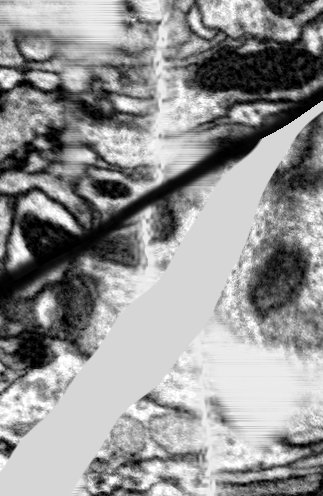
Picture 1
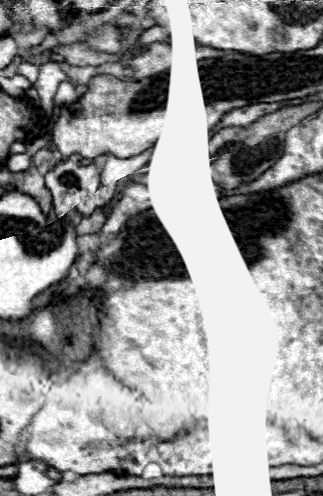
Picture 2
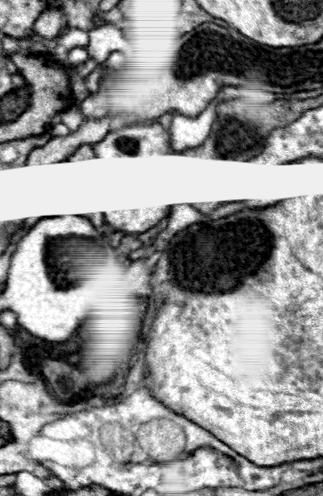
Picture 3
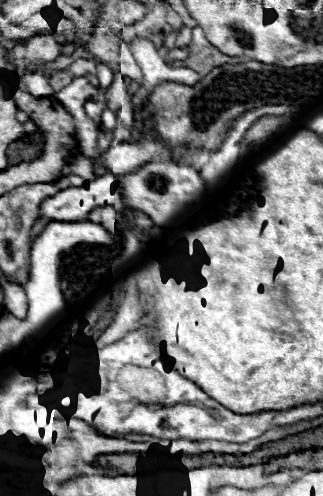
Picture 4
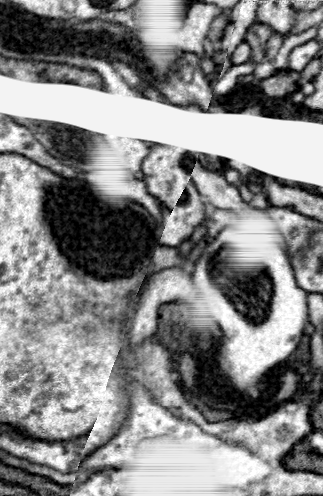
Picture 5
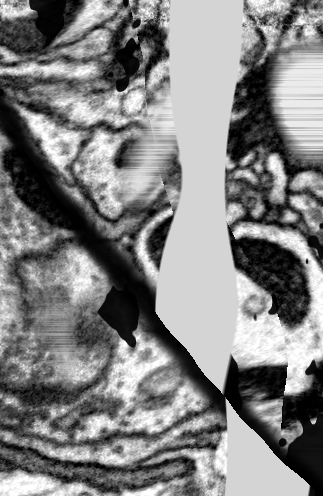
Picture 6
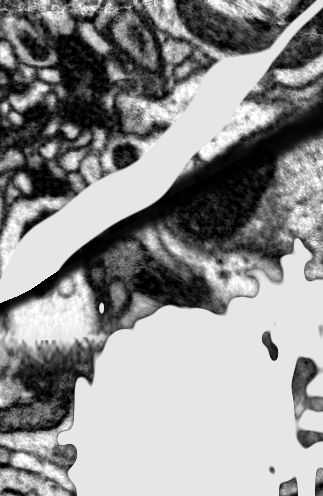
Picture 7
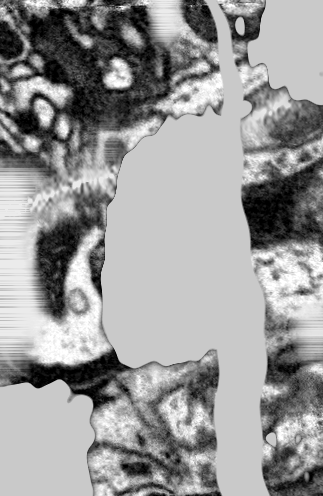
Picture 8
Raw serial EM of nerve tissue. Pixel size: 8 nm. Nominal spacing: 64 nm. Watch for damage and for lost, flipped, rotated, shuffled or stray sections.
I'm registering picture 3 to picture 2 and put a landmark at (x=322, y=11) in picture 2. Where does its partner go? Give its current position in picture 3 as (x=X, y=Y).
(x=321, y=7)

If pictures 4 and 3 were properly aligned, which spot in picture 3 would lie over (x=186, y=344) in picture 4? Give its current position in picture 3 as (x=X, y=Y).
(x=204, y=392)

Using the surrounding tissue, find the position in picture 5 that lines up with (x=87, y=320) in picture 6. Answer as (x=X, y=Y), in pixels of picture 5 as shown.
(x=91, y=361)

